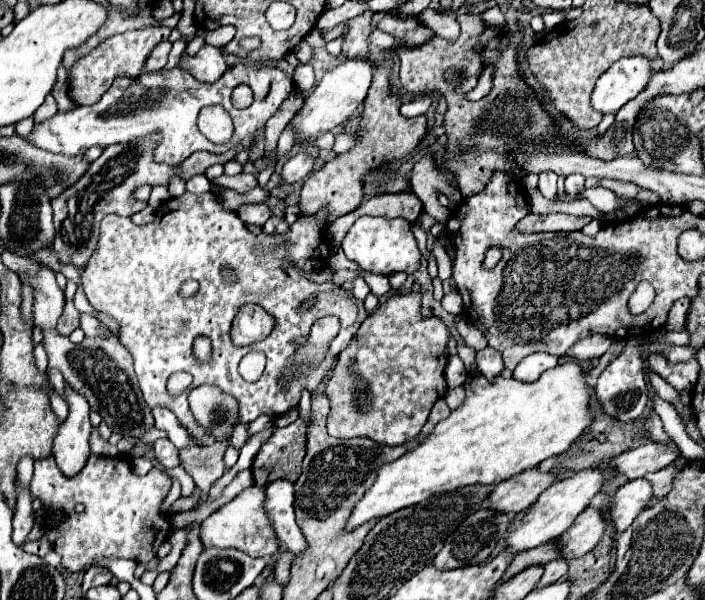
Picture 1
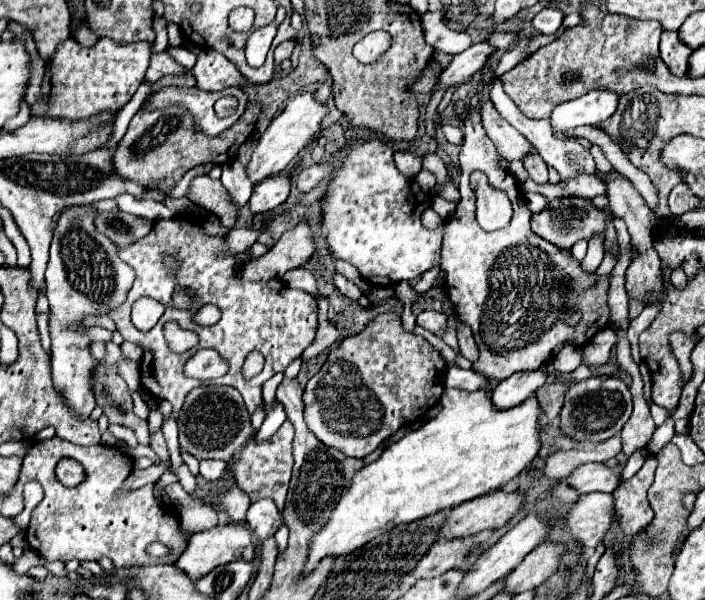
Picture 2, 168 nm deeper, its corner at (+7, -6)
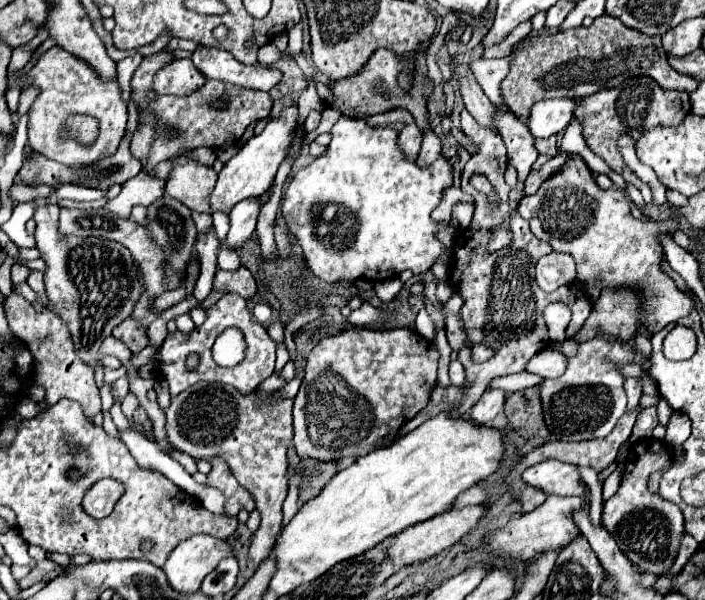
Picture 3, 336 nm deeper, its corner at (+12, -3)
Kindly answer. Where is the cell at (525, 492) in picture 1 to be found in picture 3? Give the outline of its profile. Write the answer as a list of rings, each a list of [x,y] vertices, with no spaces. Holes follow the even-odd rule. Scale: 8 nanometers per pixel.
[[[480,504],[478,506],[466,506],[462,510],[448,510],[448,512],[442,512],[440,516],[434,516],[432,520],[414,524],[412,528],[406,528],[404,532],[400,532],[392,538],[390,546],[386,548],[388,560],[394,560],[396,568],[404,568],[404,566],[416,564],[416,562],[430,560],[432,556],[436,556],[442,550],[456,544],[466,532],[470,532],[476,526],[476,522],[484,516],[484,512],[486,512],[486,506],[480,506]]]

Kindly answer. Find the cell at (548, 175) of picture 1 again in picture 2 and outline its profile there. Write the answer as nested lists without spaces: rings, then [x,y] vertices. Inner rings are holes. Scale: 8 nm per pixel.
[[[531,153],[529,157],[525,157],[523,165],[525,165],[529,177],[535,183],[545,183],[547,181],[547,165],[545,165],[545,161],[537,153]]]

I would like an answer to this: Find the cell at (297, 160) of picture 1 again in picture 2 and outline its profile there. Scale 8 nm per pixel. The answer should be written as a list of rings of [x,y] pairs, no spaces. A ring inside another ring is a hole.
[[[285,173],[261,181],[259,185],[253,187],[253,195],[249,199],[251,211],[263,213],[279,207],[289,197],[289,189],[291,189],[291,177]]]

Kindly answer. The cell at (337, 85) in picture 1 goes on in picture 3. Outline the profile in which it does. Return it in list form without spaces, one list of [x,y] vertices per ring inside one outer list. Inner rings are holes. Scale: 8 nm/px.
[[[290,106],[290,108],[282,110],[282,118],[268,122],[260,136],[252,136],[238,150],[238,154],[232,156],[224,164],[224,168],[218,174],[218,182],[212,190],[212,198],[210,198],[210,212],[212,214],[214,212],[230,212],[238,202],[260,198],[262,194],[268,192],[268,188],[274,182],[274,176],[276,176],[276,170],[278,170],[280,162],[286,158],[286,148],[290,146],[292,134],[296,130],[296,118],[298,118],[298,108],[296,106]]]

